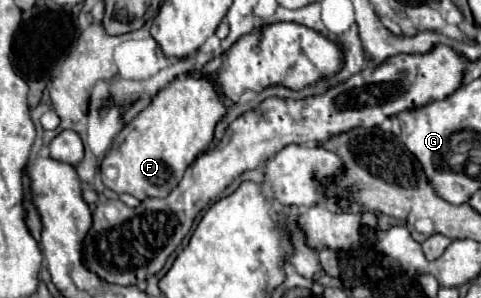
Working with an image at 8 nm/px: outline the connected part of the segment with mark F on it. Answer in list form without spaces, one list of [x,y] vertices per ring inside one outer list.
[[[187,74],[175,78],[117,134],[101,164],[103,184],[117,194],[127,192],[139,200],[169,196],[179,184],[185,168],[207,150],[213,140],[215,124],[223,116],[223,96],[215,92],[209,78],[189,78]]]

